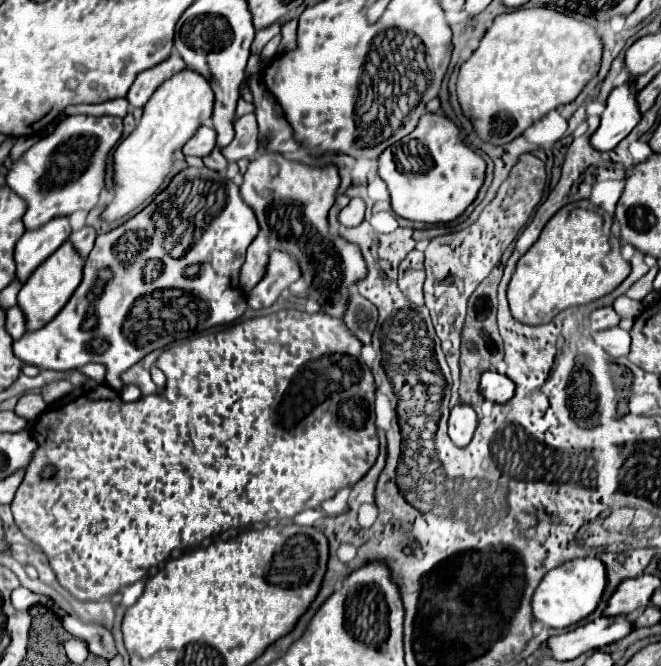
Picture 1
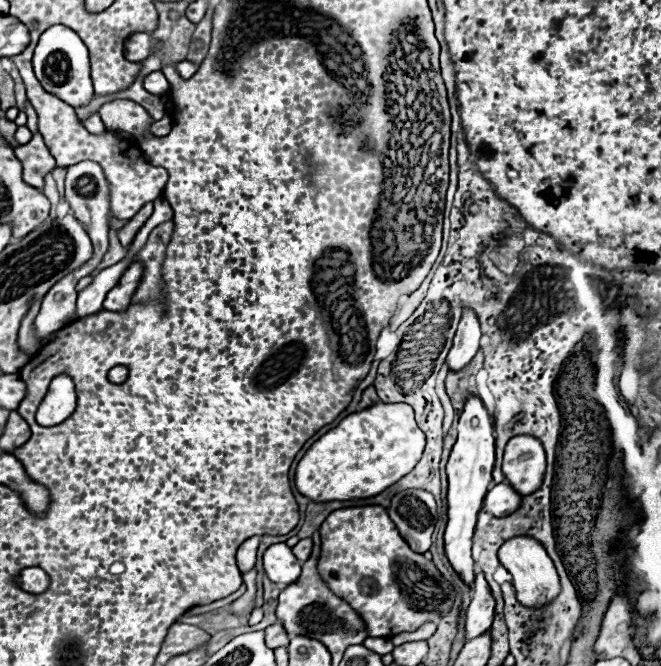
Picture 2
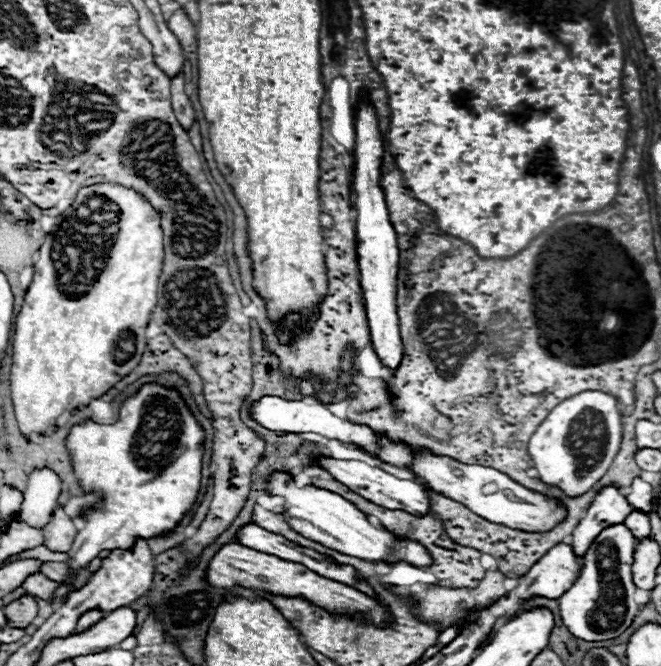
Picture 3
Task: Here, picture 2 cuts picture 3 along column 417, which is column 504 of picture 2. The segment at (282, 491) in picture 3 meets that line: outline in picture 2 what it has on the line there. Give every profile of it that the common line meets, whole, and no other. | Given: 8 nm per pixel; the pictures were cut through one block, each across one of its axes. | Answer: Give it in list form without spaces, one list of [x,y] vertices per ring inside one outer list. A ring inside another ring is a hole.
[[[514,536],[506,540],[498,552],[502,566],[514,576],[514,588],[516,588],[516,598],[520,604],[528,608],[540,608],[548,602],[552,602],[558,592],[560,592],[560,582],[558,582],[558,572],[546,552],[546,548],[532,536]]]

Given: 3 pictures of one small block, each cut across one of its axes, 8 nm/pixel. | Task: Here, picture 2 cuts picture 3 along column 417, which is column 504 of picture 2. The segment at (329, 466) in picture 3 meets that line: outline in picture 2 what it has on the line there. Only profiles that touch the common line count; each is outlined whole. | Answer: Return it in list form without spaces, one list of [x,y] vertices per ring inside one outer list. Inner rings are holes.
[[[500,482],[492,490],[488,490],[484,500],[484,510],[500,518],[500,516],[508,516],[516,512],[520,504],[522,504],[522,494],[518,494],[508,482]]]

